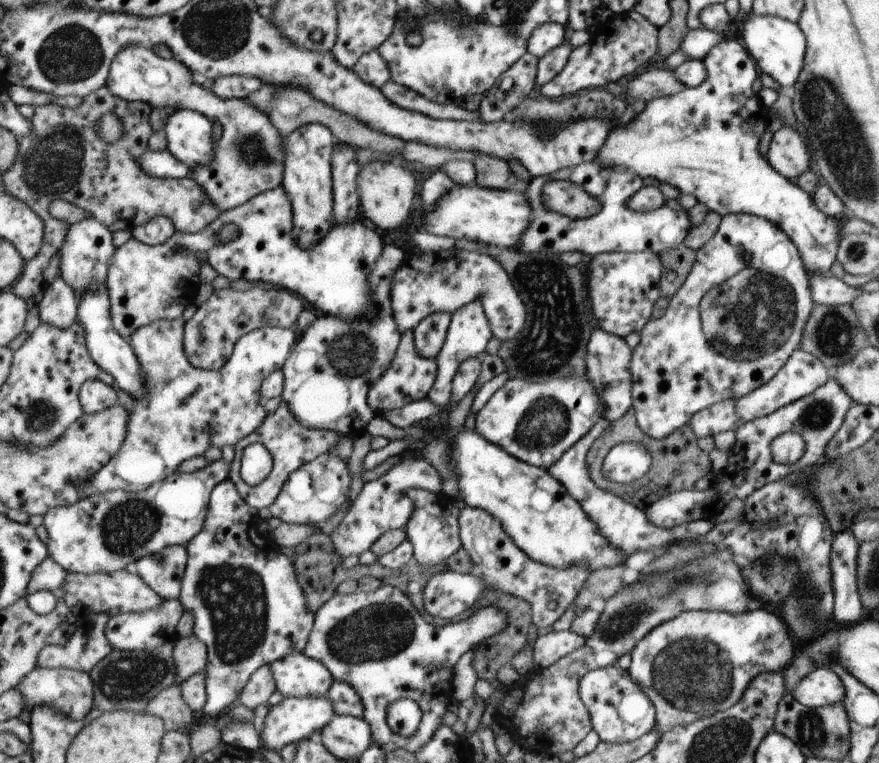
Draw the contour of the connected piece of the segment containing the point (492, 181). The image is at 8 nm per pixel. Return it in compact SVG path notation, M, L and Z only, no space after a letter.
M477 153L472 166L474 167L474 182L479 187L522 194L529 185L529 181L515 178L509 169L508 162L502 159Z

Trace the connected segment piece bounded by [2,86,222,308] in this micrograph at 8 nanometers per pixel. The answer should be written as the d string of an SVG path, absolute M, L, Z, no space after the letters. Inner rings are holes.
M107 86L85 97L78 108L63 107L57 104L35 108L35 114L31 118L34 132L29 137L19 139L20 152L16 164L7 173L2 174L7 191L25 202L42 218L45 224L42 248L35 258L25 262L22 276L11 287L11 291L22 297L28 303L29 308L40 307L46 294L45 272L51 265L53 258L64 246L63 242L69 228L66 222L50 216L50 205L56 199L67 200L79 208L83 208L96 220L105 224L113 234L119 230L131 230L133 232L138 227L147 225L161 216L173 221L178 232L198 234L221 217L222 211L192 176L177 181L173 178L151 177L138 164L138 159L148 150L149 138L155 131L150 120L153 110L154 107L151 104L142 101L127 101L114 96ZM110 113L114 113L122 121L125 128L125 135L115 143L109 143L98 132L103 116Z

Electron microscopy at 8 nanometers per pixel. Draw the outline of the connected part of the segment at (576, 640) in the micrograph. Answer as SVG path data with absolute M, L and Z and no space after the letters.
M569 629L562 632L547 632L544 636L538 636L534 642L533 663L540 669L550 667L563 656L583 647L584 643L585 638L570 632Z

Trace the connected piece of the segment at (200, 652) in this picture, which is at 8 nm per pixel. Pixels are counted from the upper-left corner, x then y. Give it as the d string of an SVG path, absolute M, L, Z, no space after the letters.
M195 634L177 640L174 646L175 685L182 686L189 678L205 673L208 659L207 646Z

